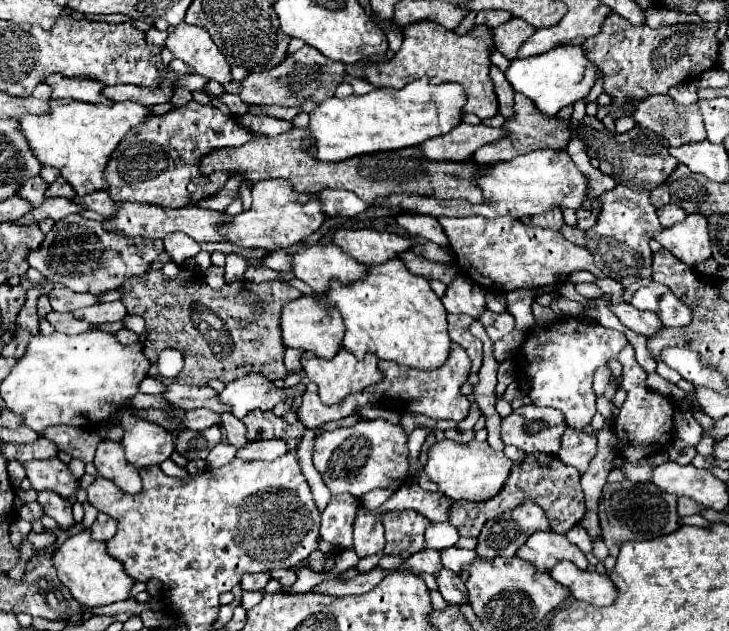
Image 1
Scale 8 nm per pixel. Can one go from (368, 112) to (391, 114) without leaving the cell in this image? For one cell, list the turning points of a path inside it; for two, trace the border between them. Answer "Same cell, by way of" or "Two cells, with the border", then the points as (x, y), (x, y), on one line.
Same cell, by way of (381, 110)

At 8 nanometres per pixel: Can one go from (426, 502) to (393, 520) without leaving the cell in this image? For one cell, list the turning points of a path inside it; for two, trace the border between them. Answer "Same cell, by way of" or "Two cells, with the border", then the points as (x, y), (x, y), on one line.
Two cells, with the border (384, 514), (387, 513), (387, 511), (410, 509), (413, 511), (418, 511), (427, 519), (430, 519), (430, 522)

